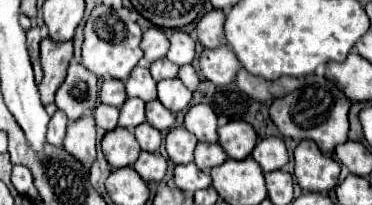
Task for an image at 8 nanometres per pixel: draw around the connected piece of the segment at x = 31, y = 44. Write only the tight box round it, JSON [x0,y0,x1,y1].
[28,27,42,85]

